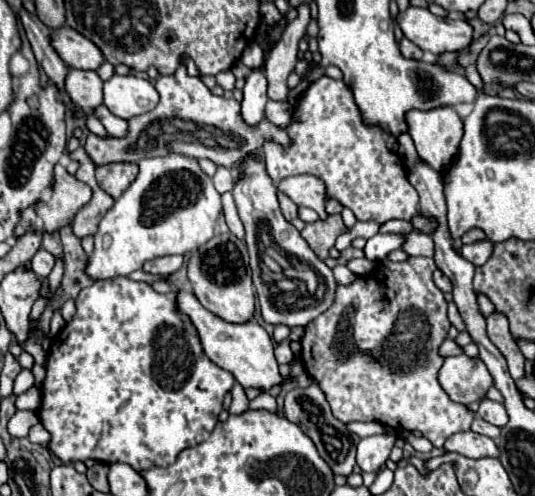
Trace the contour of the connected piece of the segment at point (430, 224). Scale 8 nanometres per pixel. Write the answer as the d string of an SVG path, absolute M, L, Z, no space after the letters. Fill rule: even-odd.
M421 212L411 218L411 224L415 224L415 228L419 228L419 232L427 232L427 234L435 232L435 228L437 228L435 218L433 216L423 216Z

